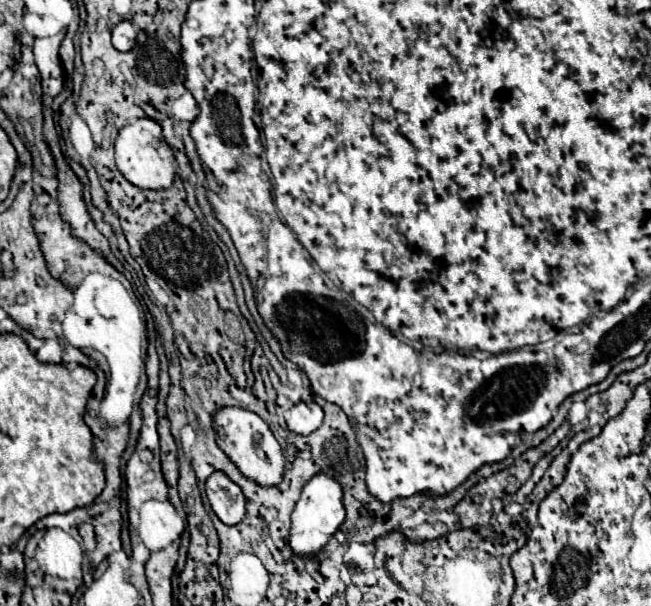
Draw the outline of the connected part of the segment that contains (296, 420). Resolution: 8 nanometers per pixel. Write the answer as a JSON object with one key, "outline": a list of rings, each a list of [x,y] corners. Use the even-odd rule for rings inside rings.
{"outline":[[[313,400],[299,402],[287,412],[289,430],[303,434],[303,436],[317,430],[321,426],[321,422],[323,422],[323,408]]]}

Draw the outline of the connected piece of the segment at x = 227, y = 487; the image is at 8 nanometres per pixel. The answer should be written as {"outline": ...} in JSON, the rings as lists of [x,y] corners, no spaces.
{"outline":[[[215,472],[207,478],[205,492],[213,512],[227,526],[235,526],[245,516],[245,496],[241,488],[231,482],[223,472]]]}

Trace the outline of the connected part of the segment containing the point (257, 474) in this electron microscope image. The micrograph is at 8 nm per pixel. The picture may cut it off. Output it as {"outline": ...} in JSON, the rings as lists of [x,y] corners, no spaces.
{"outline":[[[221,408],[215,414],[217,444],[239,468],[239,472],[259,486],[277,486],[285,474],[285,456],[269,426],[253,412],[243,408]]]}

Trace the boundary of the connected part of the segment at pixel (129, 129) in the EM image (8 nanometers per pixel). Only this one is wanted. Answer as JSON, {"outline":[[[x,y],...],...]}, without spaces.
{"outline":[[[149,118],[135,120],[119,132],[115,140],[115,160],[119,172],[133,186],[139,186],[143,190],[167,190],[173,186],[173,180],[177,176],[175,152],[171,150],[171,146],[167,146],[161,134],[161,126]]]}

